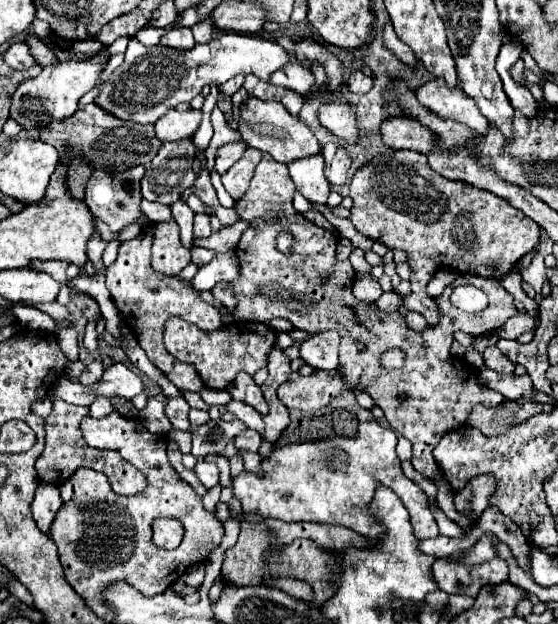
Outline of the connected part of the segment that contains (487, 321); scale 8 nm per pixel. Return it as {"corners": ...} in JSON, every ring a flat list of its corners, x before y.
{"corners":[[459,276,459,284,471,284,489,296,489,306,483,312,473,314,477,316,477,322,467,322,467,316,463,316,463,324,459,330,471,336,479,336,483,332,499,330,511,316,517,314,513,296,497,280,487,280,481,276]]}

